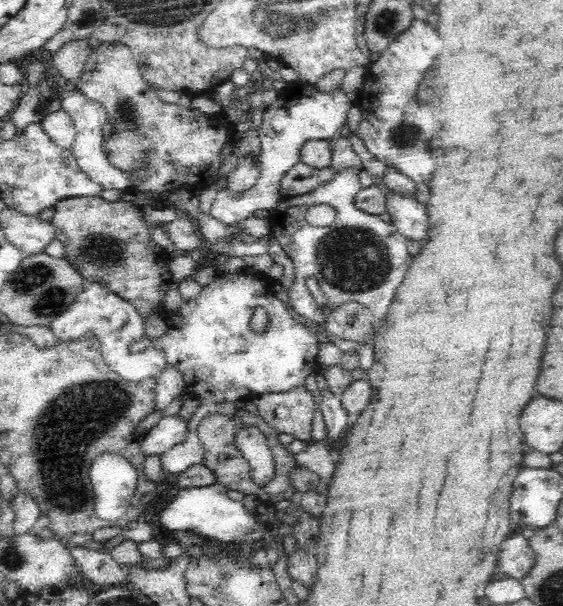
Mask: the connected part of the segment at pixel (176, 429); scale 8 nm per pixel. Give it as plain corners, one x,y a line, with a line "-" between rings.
180,414
163,416
145,435
140,438
140,447
146,456
164,453
170,448
184,444
188,436
188,420

